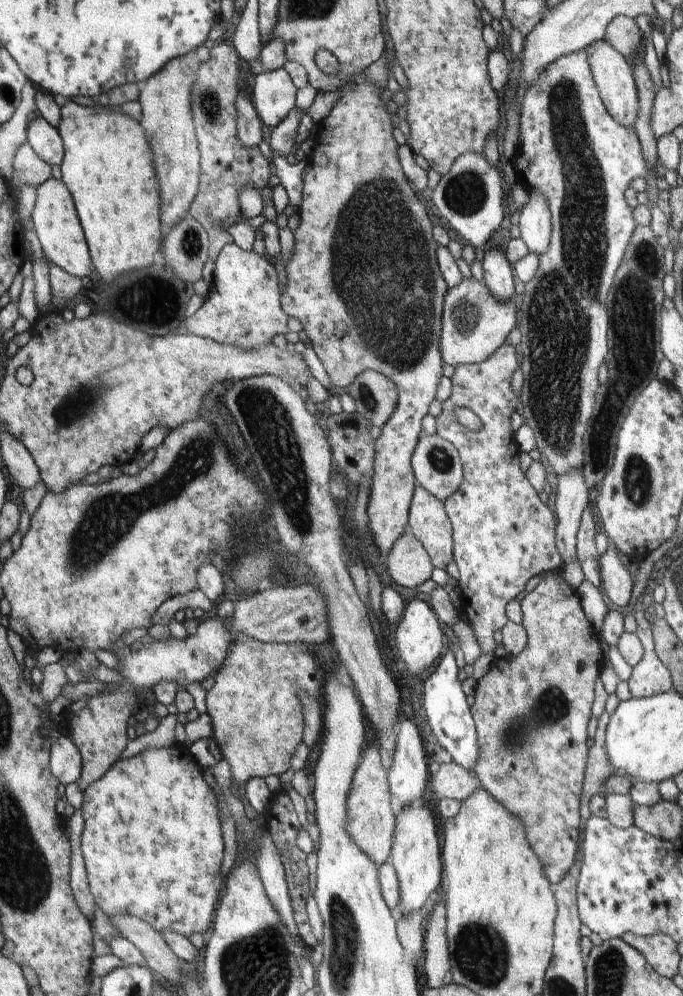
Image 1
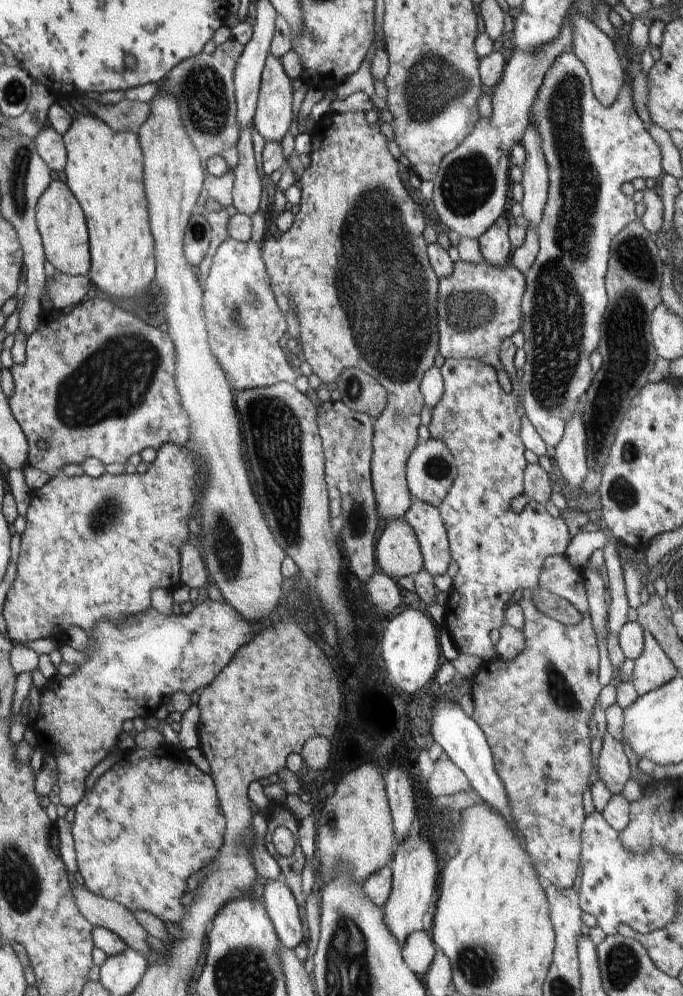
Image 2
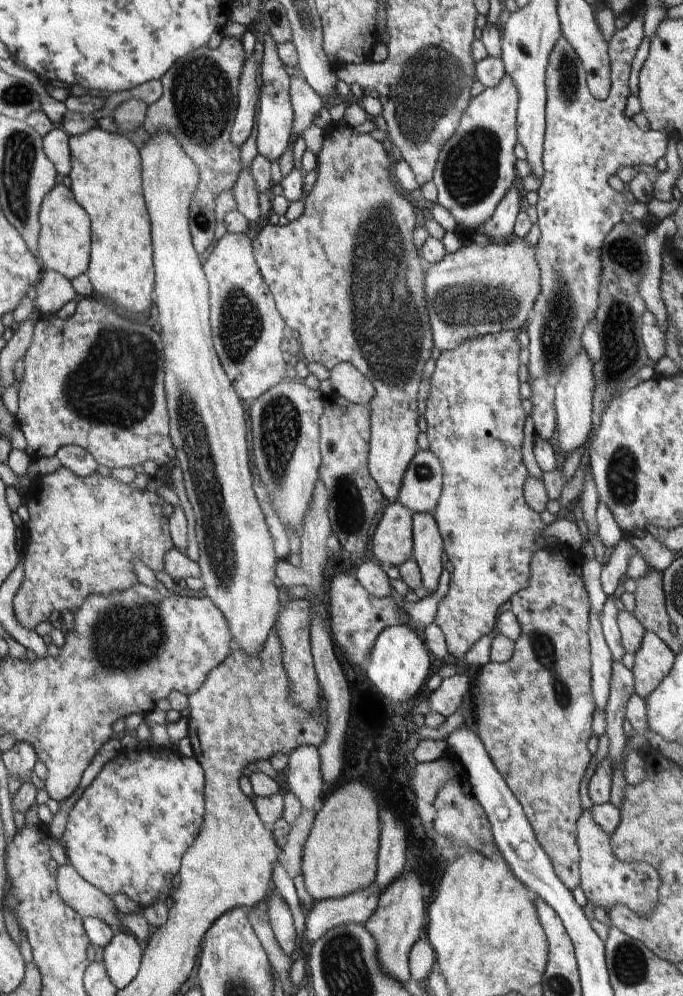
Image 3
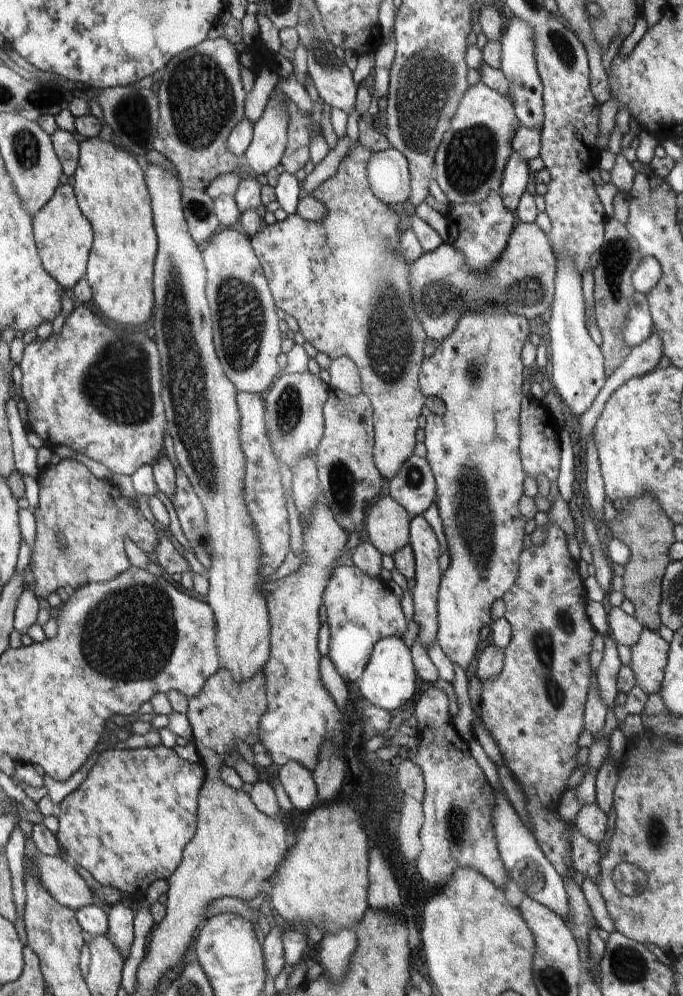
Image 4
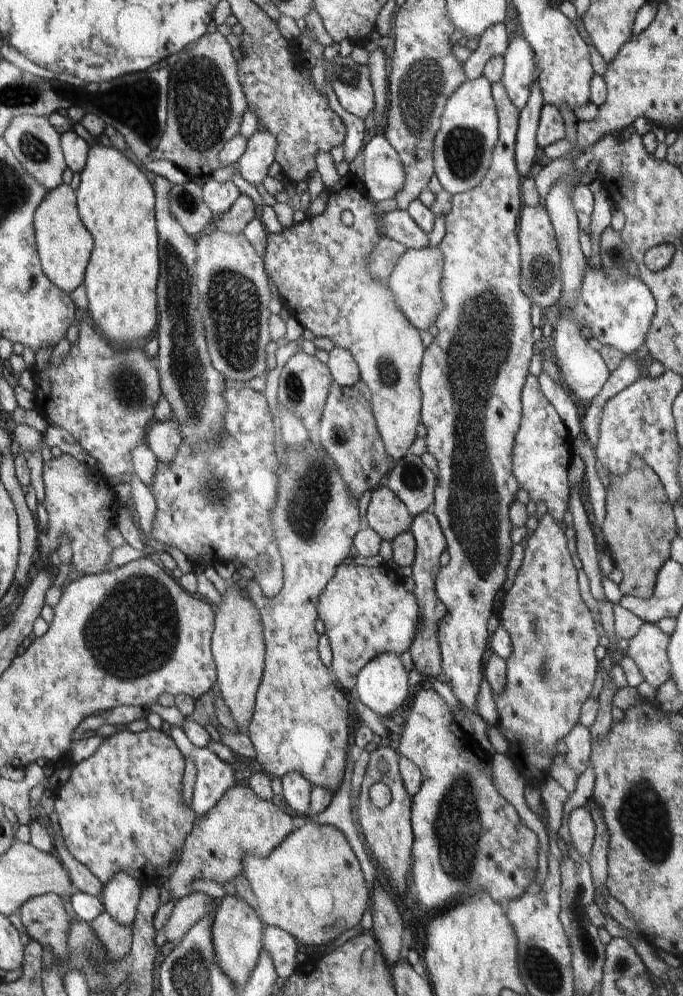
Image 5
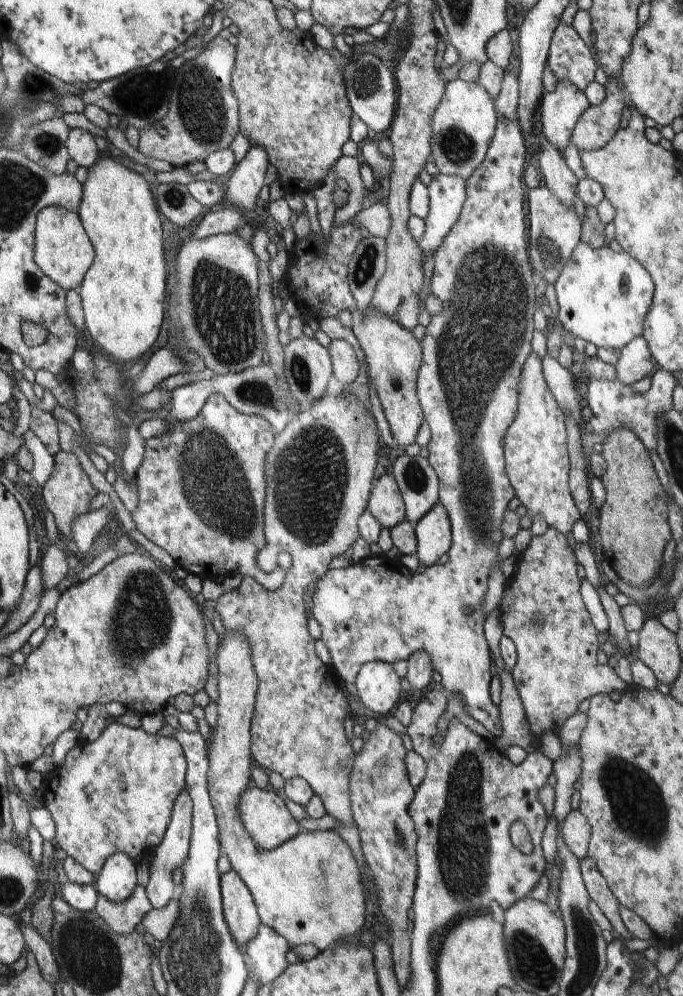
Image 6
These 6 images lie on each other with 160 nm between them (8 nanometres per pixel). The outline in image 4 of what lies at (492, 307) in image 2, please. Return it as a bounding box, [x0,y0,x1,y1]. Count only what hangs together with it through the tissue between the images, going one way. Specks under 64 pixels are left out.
[408,220,556,341]

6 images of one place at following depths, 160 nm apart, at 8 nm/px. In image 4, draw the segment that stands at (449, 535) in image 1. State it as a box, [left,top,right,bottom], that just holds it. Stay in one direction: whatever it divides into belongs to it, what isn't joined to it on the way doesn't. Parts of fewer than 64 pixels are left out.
[409,515,442,648]

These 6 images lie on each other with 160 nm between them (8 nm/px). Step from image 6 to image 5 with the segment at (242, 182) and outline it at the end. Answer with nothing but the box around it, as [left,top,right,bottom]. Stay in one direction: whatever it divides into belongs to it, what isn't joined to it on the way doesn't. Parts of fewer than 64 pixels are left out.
[236,128,278,184]

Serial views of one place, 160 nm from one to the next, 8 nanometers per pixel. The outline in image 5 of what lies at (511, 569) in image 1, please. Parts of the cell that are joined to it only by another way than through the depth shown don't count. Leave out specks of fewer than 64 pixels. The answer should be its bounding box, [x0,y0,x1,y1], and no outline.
[419,81,536,714]

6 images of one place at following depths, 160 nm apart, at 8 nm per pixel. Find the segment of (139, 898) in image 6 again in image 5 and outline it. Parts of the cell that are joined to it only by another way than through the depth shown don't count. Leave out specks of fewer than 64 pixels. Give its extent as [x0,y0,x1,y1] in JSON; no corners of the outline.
[90,912,133,960]

